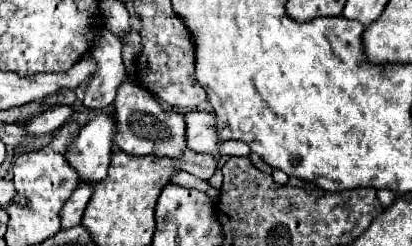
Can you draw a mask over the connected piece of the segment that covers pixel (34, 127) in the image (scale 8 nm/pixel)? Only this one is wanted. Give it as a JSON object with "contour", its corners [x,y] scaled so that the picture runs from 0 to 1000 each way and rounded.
{"contour":[[[133,435],[124,451],[109,451],[90,476],[80,476],[66,500],[66,524],[80,557],[95,557],[104,541],[124,541],[124,533],[143,524],[182,451],[187,451],[187,435]]]}

